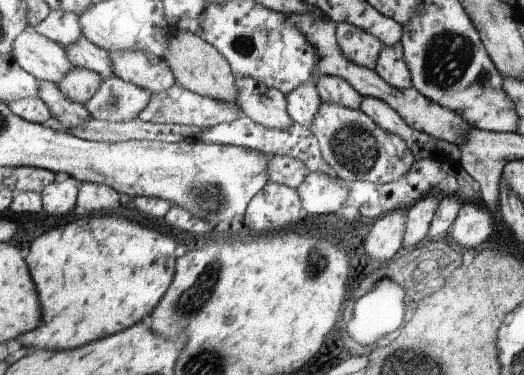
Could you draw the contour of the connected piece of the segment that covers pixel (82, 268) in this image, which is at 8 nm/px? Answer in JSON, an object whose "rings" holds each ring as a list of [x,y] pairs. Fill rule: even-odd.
{"rings":[[[122,215],[82,216],[74,223],[50,228],[30,247],[30,271],[34,271],[34,283],[38,283],[38,291],[42,291],[46,319],[42,321],[42,327],[22,335],[20,341],[28,347],[40,349],[74,349],[132,327],[156,309],[170,289],[177,271],[176,239]]]}

